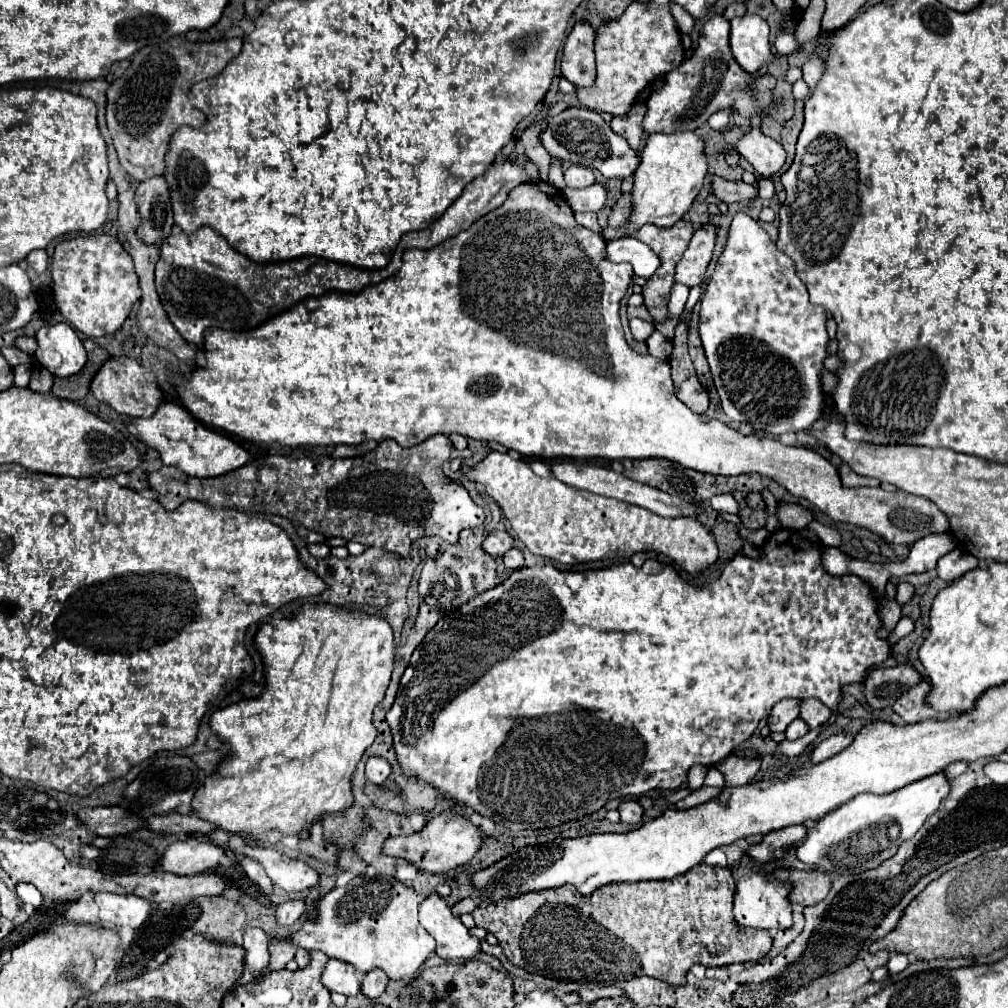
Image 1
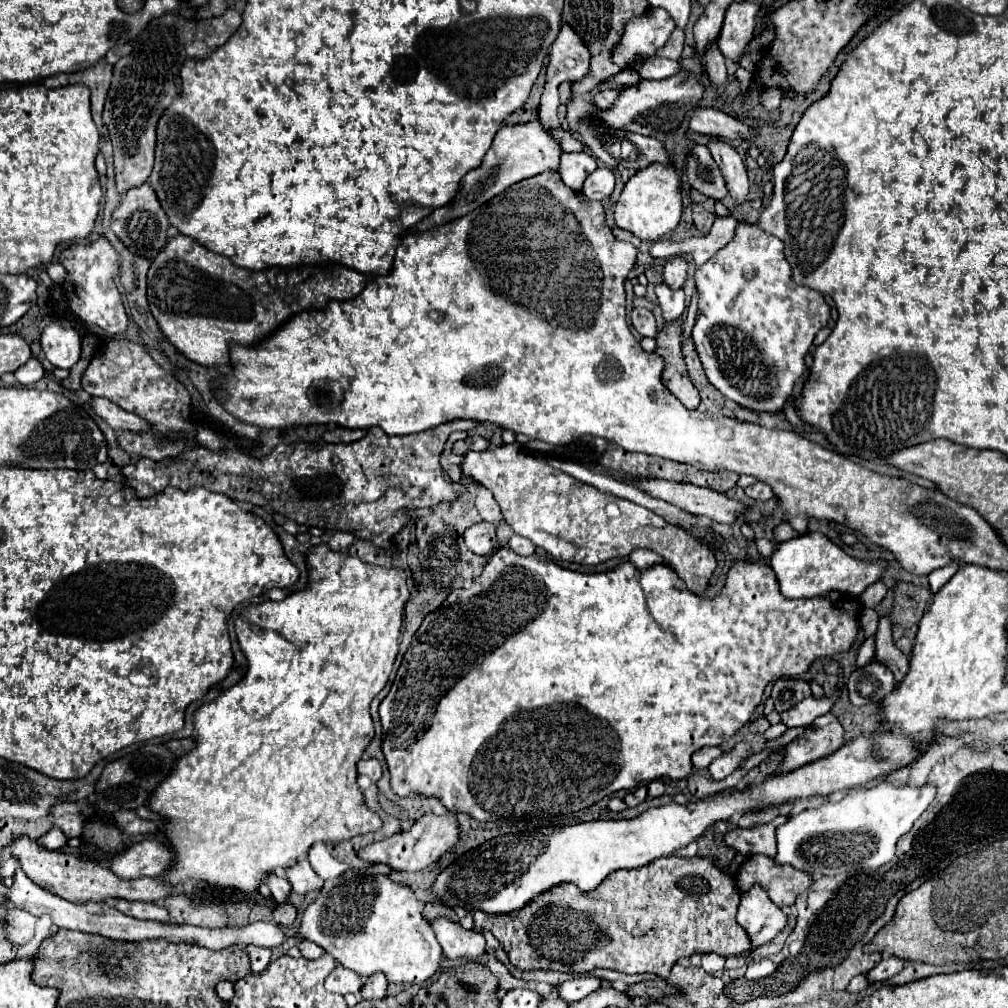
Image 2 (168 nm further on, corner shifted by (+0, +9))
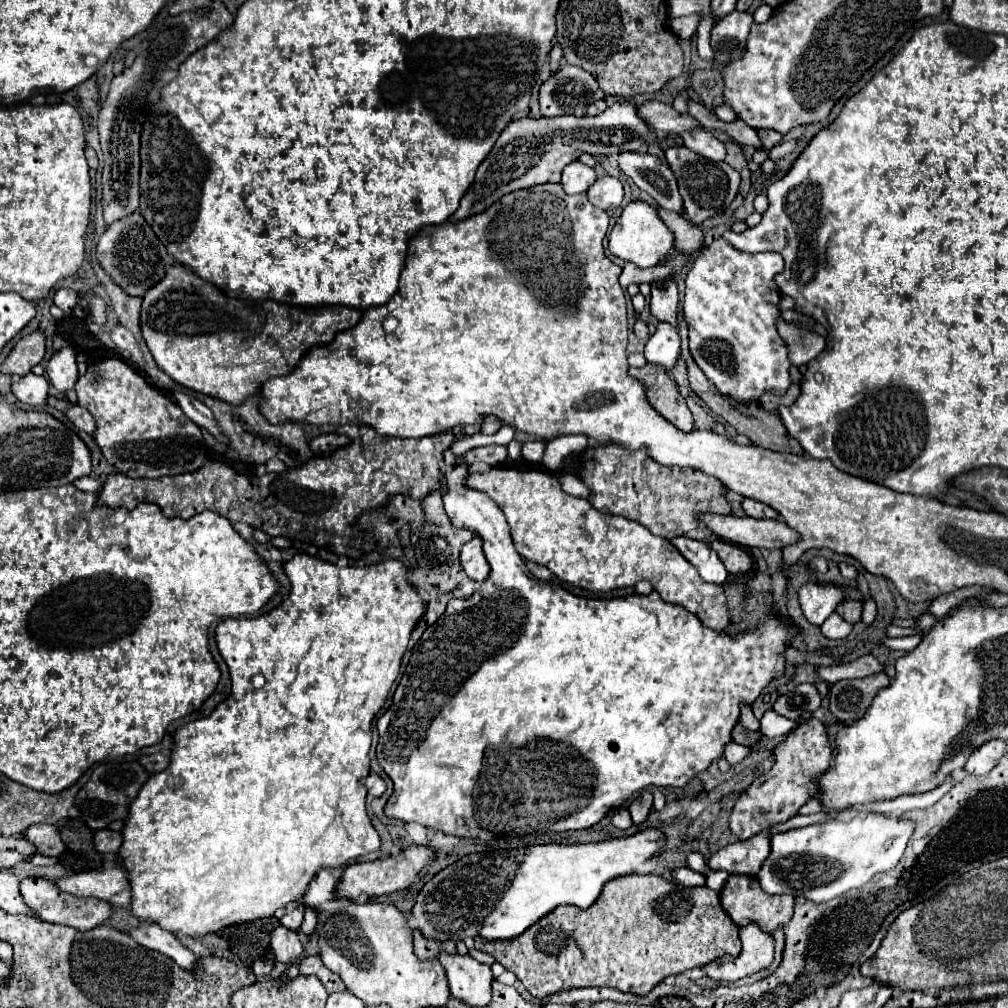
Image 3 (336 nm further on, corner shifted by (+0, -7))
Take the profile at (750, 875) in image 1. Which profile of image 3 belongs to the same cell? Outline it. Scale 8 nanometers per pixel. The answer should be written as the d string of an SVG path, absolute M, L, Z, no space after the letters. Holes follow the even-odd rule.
M748 924L740 928L740 940L742 940L742 952L736 958L724 956L722 960L714 960L702 968L710 980L736 982L772 964L774 940L770 934L762 932L756 924Z

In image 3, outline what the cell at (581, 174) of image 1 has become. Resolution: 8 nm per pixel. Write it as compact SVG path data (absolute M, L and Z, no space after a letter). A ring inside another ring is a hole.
M580 160L570 162L562 172L562 186L566 194L586 192L594 182L596 182L596 170L582 164Z

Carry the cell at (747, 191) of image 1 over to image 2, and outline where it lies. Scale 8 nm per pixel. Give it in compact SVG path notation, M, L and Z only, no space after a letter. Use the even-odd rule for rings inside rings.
M696 144L692 148L692 154L688 156L686 174L688 174L688 182L692 184L692 188L696 188L698 192L714 200L722 200L728 194L724 186L724 178L718 166L714 164L714 158L710 156L710 150L706 146Z

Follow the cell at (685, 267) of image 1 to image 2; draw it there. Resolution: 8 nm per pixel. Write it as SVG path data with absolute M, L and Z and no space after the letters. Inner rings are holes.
M672 256L668 258L664 266L664 282L670 288L682 288L688 278L688 262L682 256Z

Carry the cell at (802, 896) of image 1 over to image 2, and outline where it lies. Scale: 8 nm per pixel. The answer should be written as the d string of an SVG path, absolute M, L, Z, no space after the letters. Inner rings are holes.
M756 854L744 860L738 870L736 884L740 890L746 890L754 884L762 884L774 904L792 906L796 896L812 886L812 874L796 870L788 864L776 864L774 858Z

